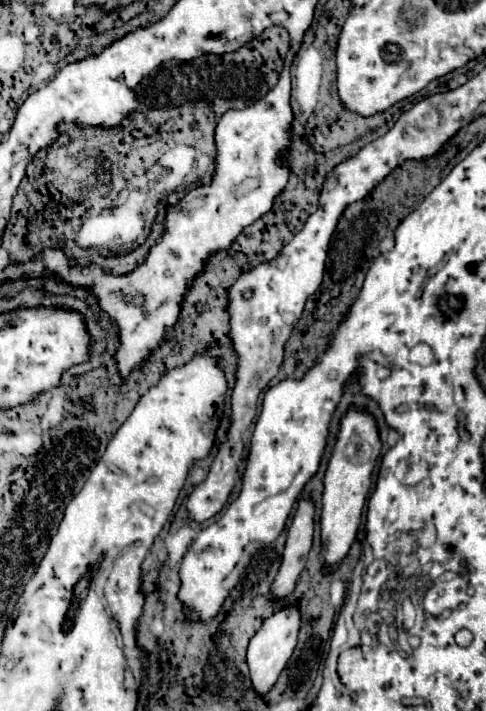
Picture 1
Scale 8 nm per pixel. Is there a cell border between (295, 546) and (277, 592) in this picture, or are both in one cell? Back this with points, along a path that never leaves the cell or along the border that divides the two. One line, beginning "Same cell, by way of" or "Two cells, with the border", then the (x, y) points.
Same cell, by way of (293, 569)

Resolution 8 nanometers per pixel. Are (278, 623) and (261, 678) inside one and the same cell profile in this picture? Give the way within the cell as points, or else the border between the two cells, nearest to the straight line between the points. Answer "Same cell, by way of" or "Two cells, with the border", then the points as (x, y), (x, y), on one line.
Same cell, by way of (265, 651)

